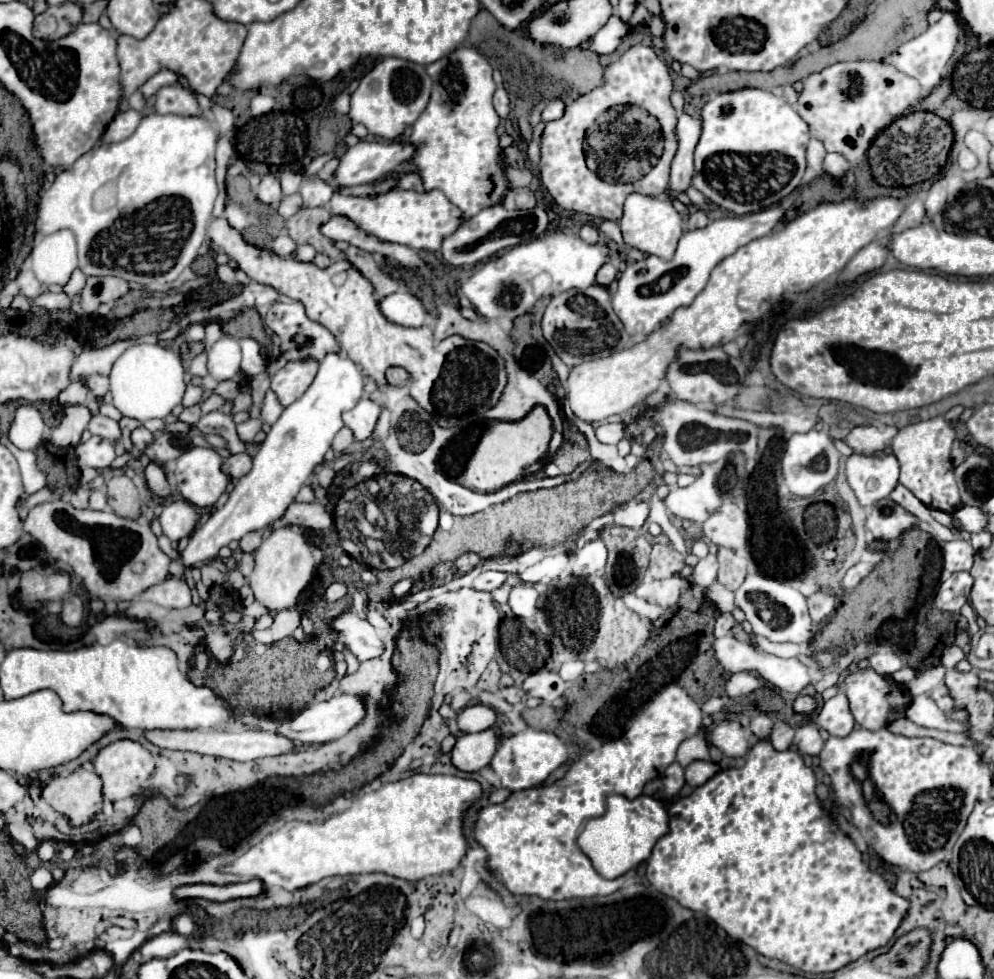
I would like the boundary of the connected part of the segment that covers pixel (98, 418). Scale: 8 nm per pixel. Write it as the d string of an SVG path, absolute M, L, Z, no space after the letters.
M95 415L91 417L87 429L93 433L93 435L99 435L99 437L105 437L109 439L111 443L115 443L119 439L119 423L109 419L109 417L103 417L103 415Z

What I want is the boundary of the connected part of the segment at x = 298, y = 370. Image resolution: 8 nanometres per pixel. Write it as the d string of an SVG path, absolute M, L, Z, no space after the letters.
M307 357L301 361L289 361L271 377L271 389L275 391L281 405L291 405L297 401L307 387L313 383L319 369L319 361L315 357Z

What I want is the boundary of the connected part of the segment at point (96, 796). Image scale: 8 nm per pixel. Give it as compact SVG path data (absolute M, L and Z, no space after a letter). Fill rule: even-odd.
M77 769L67 777L51 779L43 787L43 799L67 815L71 825L83 825L103 807L101 779L93 771Z

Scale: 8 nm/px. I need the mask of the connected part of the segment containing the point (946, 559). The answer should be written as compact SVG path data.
M953 539L951 543L947 543L947 555L943 551L943 567L945 571L969 571L973 567L977 551L973 549L973 545L969 541L961 541L961 539Z

